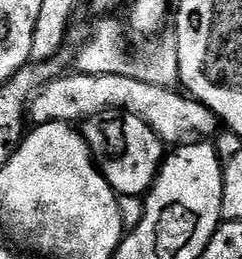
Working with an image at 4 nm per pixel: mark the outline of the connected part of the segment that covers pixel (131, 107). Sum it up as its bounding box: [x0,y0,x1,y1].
[27,72,219,148]

